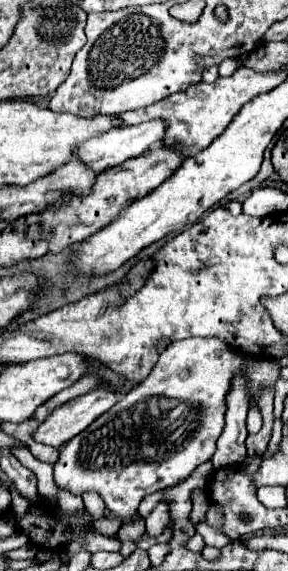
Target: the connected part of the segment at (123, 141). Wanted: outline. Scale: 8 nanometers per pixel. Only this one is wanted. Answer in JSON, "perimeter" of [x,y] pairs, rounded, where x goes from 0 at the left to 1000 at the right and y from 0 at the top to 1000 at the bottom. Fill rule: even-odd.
{"perimeter":[[[528,208],[528,212],[486,215],[486,219],[389,226],[382,233],[361,233],[354,240],[326,240],[326,243],[285,250],[271,261],[257,261],[257,275],[292,282],[299,289],[326,292],[333,299],[361,299],[361,296],[424,289],[438,278],[493,271],[493,264],[507,264],[507,261],[563,254],[569,250],[569,236],[576,236],[576,212],[569,208]]]}

